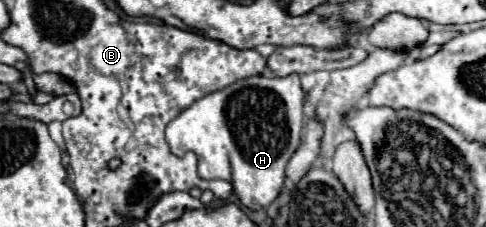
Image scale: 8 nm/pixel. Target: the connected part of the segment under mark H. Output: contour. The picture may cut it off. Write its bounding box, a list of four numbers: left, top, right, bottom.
[166,74,304,210]

